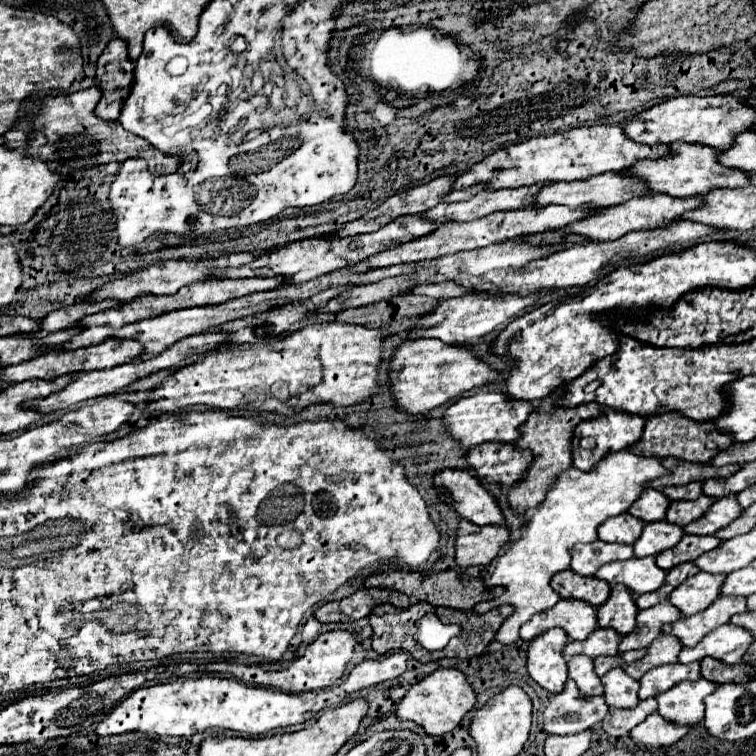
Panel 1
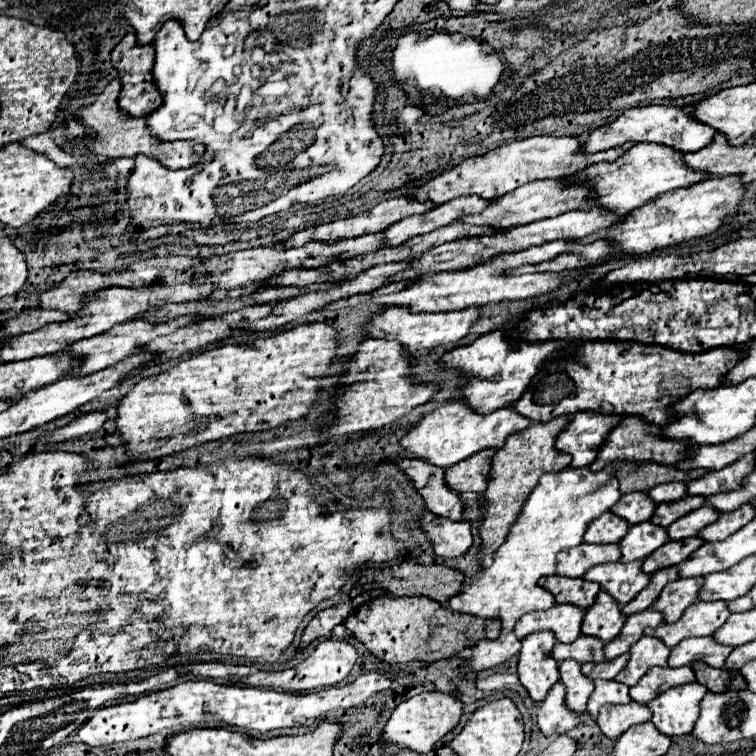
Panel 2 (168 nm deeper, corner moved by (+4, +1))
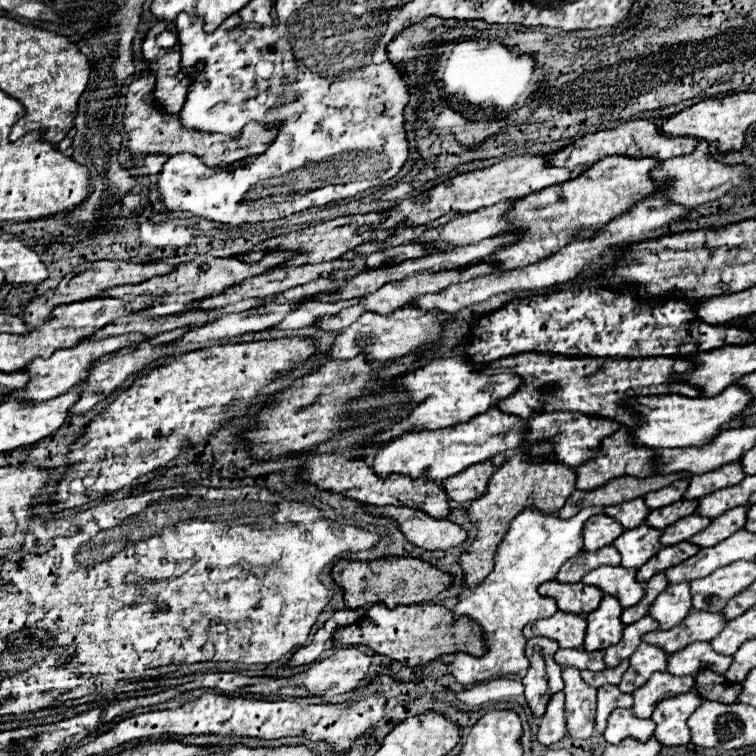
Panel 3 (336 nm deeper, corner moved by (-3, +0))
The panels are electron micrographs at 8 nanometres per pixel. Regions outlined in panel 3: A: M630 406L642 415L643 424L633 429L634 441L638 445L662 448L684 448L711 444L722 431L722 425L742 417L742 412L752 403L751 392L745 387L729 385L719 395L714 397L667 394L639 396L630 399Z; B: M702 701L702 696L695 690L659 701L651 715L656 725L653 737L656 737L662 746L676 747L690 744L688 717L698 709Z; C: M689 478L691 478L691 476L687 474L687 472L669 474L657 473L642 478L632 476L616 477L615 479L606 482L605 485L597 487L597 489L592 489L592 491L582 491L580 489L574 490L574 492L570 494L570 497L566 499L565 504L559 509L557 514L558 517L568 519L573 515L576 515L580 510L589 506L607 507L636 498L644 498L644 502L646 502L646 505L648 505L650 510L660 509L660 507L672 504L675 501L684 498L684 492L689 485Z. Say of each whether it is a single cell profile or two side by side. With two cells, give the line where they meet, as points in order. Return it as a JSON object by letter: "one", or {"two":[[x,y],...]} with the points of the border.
{"A":"one","B":"one","C":{"two":[[688,478],[678,478],[666,486],[657,490],[651,490],[643,497]]}}

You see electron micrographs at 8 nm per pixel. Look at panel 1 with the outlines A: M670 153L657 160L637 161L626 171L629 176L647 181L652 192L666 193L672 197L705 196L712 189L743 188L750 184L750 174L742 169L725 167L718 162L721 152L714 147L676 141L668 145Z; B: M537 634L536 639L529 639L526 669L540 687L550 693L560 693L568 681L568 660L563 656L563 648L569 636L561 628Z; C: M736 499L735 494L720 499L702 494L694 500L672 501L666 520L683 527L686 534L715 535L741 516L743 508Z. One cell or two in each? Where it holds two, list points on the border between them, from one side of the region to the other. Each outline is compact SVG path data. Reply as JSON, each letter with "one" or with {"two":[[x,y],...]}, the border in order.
{"A":"one","B":"one","C":{"two":[[716,499],[699,518],[683,527]]}}

